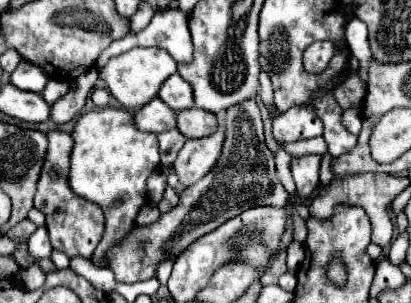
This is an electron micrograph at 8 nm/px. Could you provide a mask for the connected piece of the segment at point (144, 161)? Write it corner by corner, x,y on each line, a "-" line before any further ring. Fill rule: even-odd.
113,107
83,113
69,135
75,141
71,151
69,187
75,195
97,203
107,217
103,239
91,257
95,265
103,267
105,251
127,235
127,231
135,225
135,215
139,207
147,203
145,181
159,167
157,135
135,129
133,115
125,109

